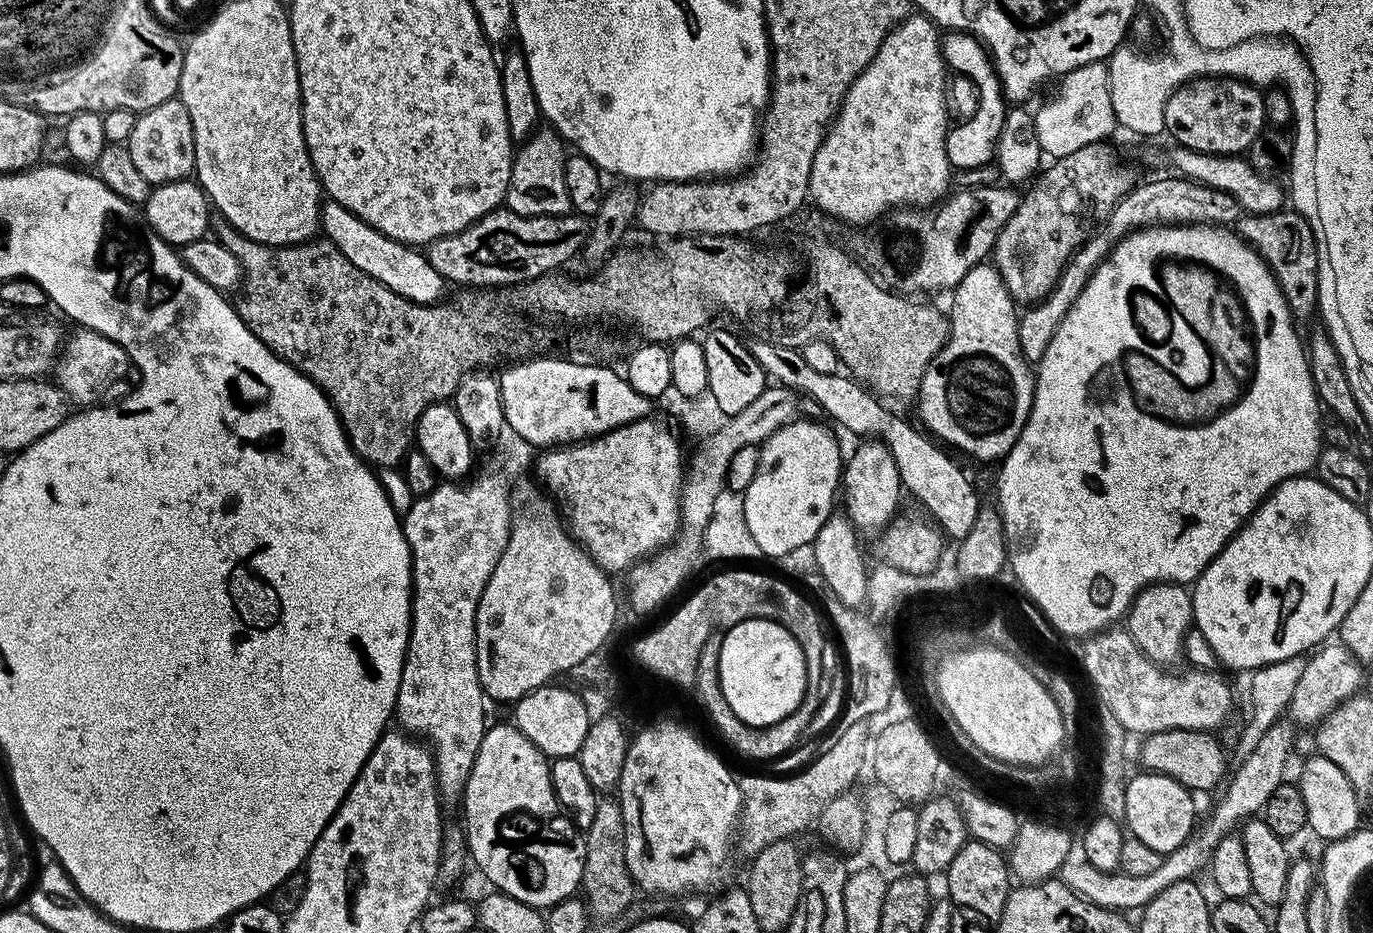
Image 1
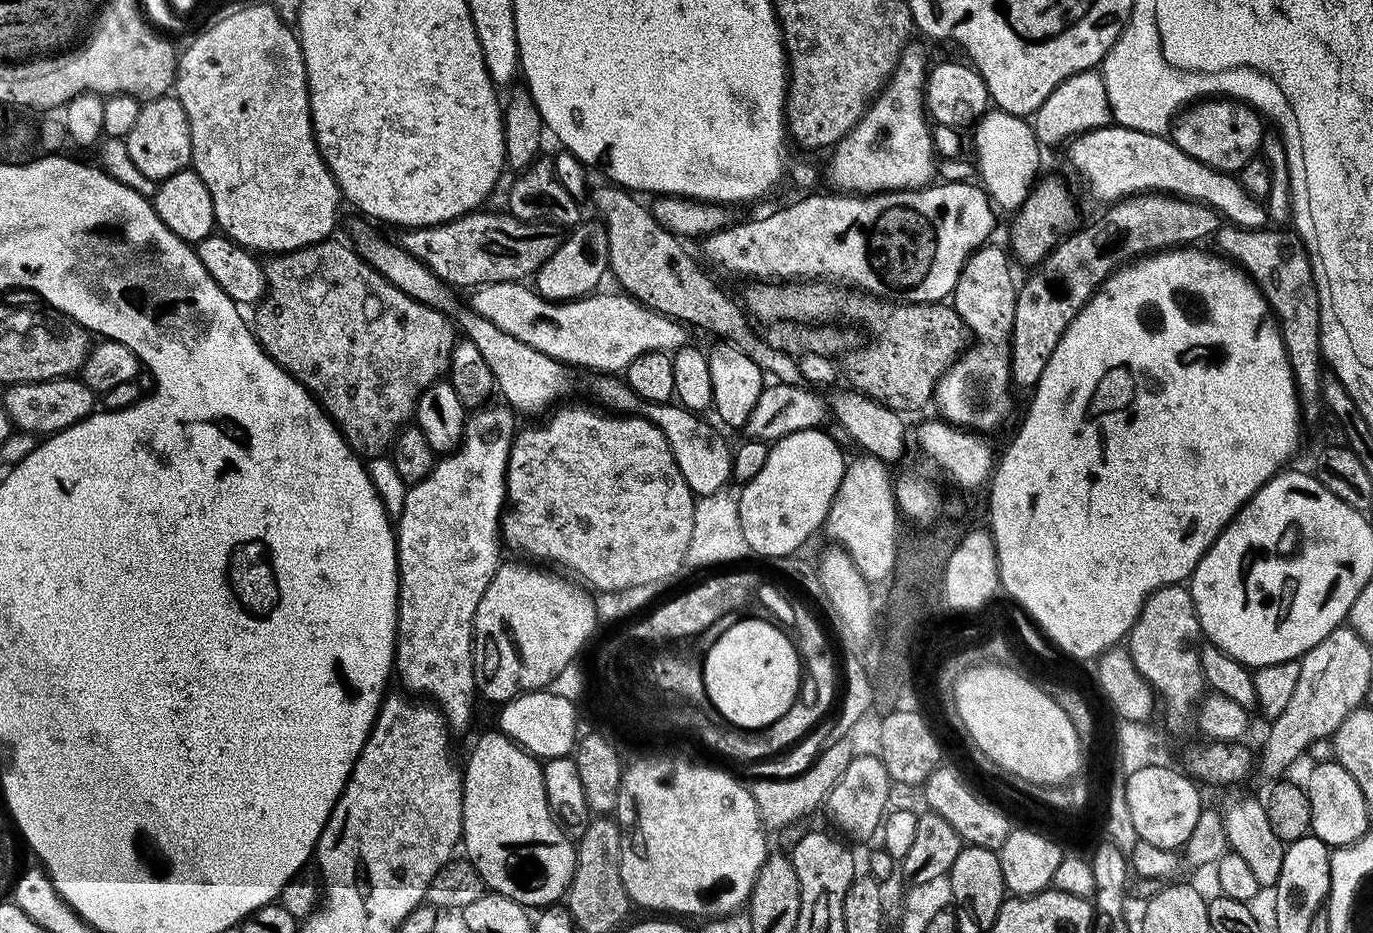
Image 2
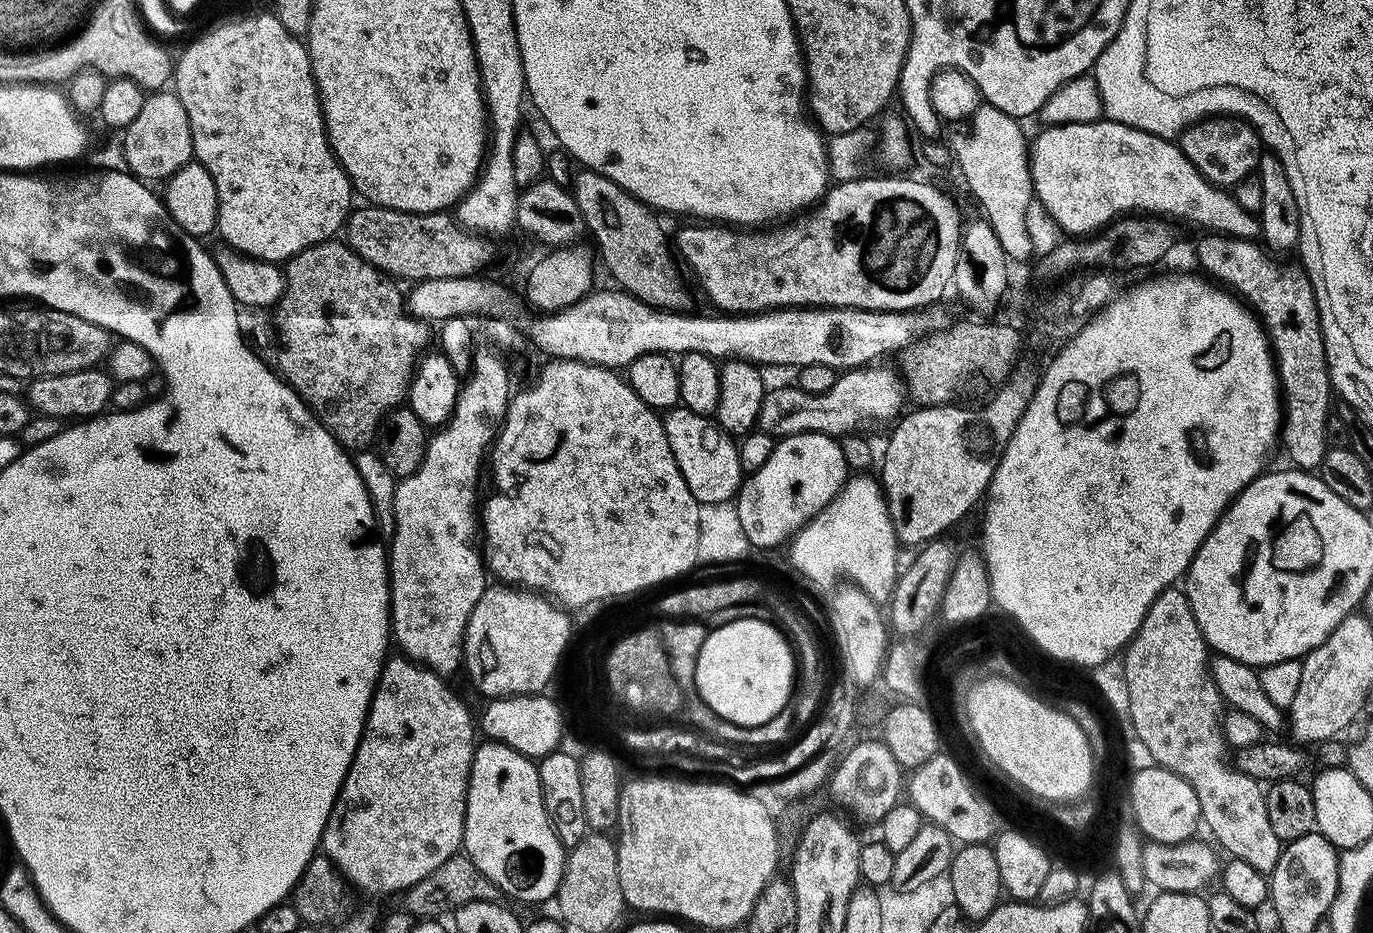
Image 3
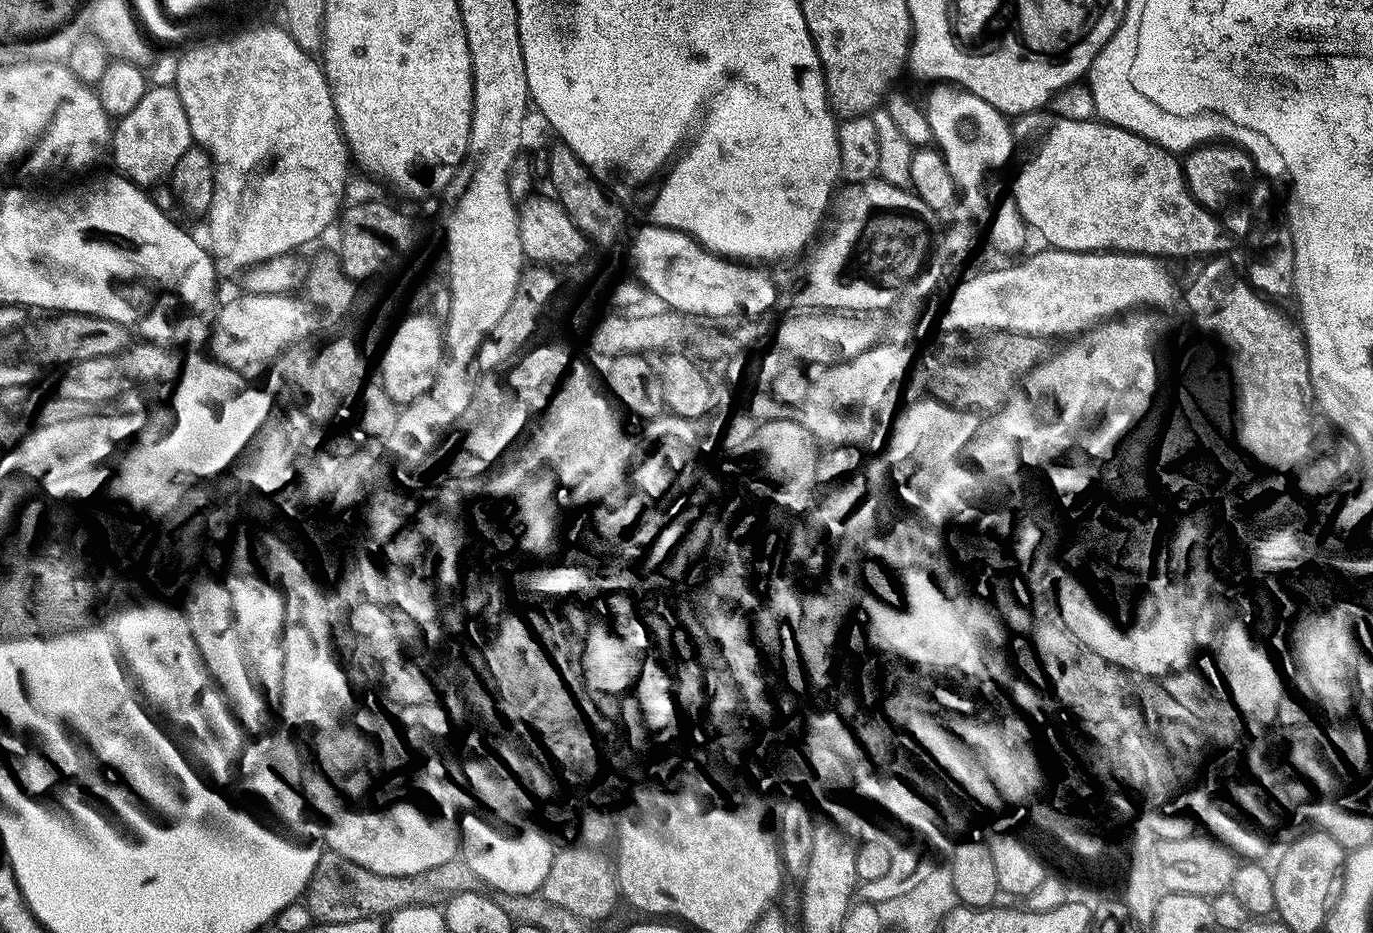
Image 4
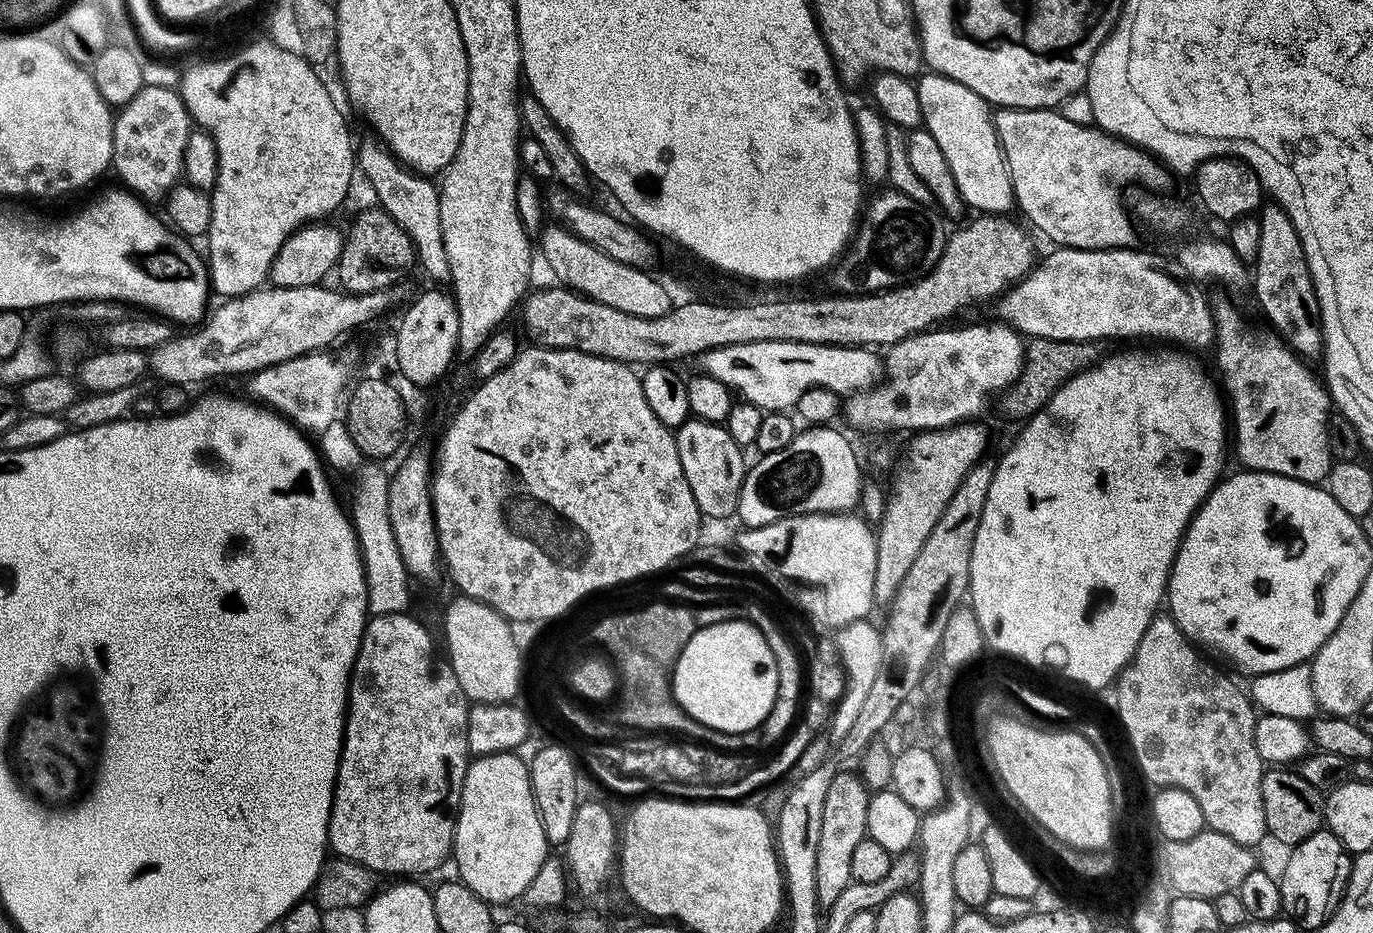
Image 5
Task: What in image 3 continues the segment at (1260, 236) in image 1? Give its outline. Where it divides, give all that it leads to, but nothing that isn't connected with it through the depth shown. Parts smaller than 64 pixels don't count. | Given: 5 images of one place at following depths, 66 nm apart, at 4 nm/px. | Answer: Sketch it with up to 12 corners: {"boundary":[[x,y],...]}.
{"boundary":[[1204,234],[1199,271],[1268,333],[1282,448],[1300,470],[1328,452],[1334,404],[1319,306],[1299,263]]}

